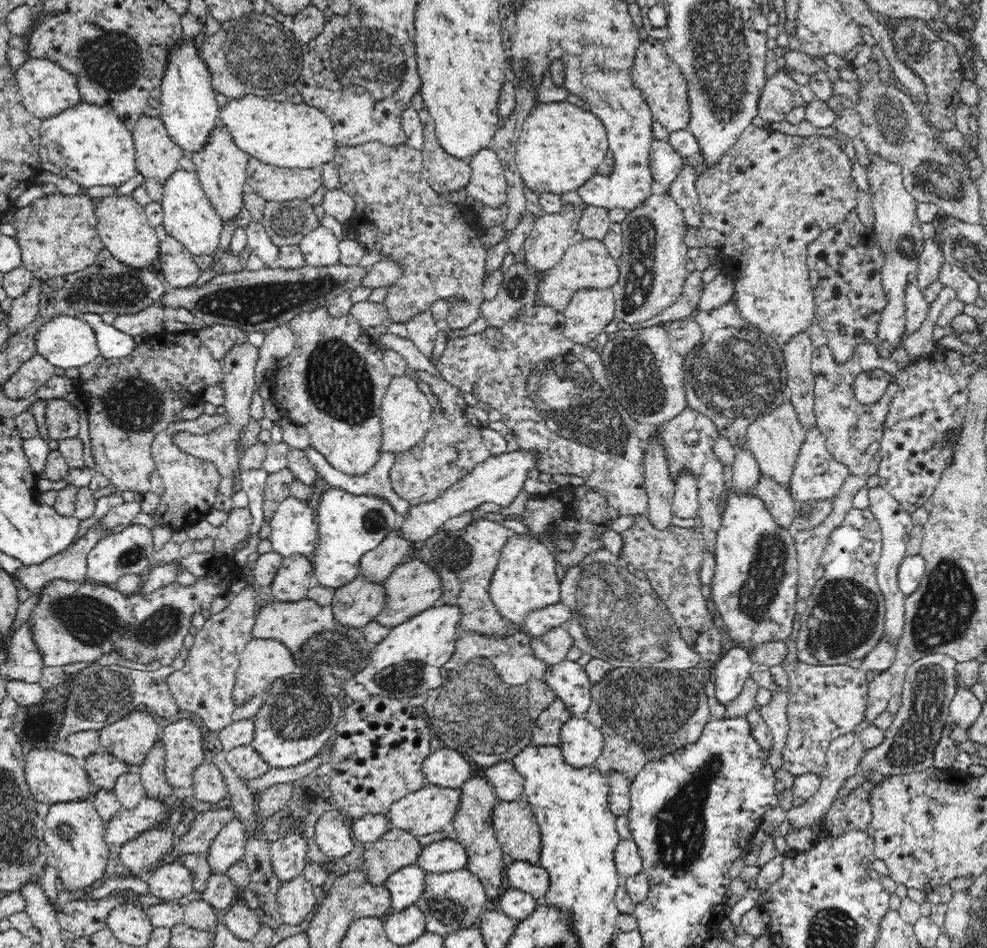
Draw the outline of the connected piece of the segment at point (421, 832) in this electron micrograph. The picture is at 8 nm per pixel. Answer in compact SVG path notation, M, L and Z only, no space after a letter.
M426 784L420 790L411 792L396 802L393 802L388 812L390 826L408 830L414 836L426 836L432 832L442 830L444 826L453 822L459 809L462 791L460 788L444 788Z

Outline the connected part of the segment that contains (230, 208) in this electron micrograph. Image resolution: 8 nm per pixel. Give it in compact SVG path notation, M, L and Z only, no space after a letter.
M221 123L218 124L218 127L212 130L206 148L202 152L196 152L192 156L192 161L196 165L195 172L202 184L204 194L223 223L228 223L238 217L246 204L244 194L249 191L247 172L250 157L246 152L236 147L230 131Z

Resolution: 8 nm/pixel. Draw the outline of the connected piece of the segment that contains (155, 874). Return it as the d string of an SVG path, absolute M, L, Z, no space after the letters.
M178 860L160 865L146 878L151 893L158 898L176 901L194 890L193 874Z

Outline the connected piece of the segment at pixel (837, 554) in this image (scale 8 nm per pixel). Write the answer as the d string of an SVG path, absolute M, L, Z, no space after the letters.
M852 508L849 513L844 517L842 524L835 528L830 535L828 544L822 554L819 564L824 568L824 575L814 585L812 596L807 598L807 611L805 613L804 622L806 628L808 628L808 638L805 640L808 645L808 649L812 656L816 656L819 666L836 666L836 665L848 665L848 662L852 660L863 660L878 644L879 641L884 637L884 626L886 624L885 618L885 598L883 597L882 591L880 590L879 584L877 583L877 564L881 556L881 544L882 535L880 530L879 522L875 519L870 509L856 509Z

